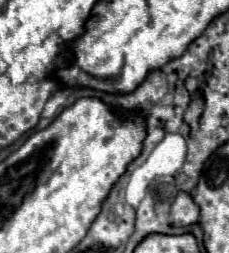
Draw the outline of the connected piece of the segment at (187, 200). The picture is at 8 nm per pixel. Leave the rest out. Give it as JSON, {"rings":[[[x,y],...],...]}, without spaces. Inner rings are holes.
{"rings":[[[180,192],[172,204],[172,222],[174,226],[188,226],[198,222],[200,216],[200,208],[196,206],[196,202],[192,200],[190,194]]]}

